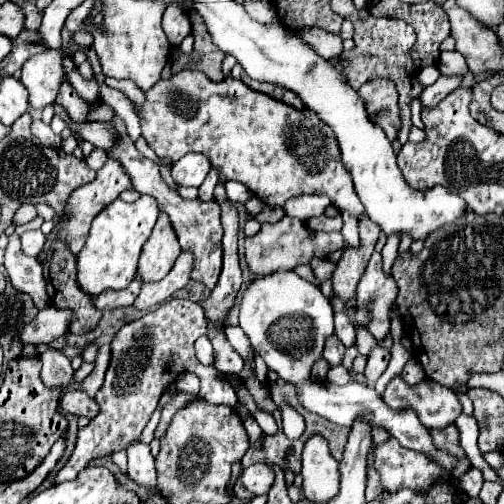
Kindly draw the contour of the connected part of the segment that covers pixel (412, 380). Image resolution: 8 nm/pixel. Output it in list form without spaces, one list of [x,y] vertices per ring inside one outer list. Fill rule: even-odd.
[[[411,359],[405,369],[403,369],[403,379],[409,383],[409,385],[415,385],[419,383],[421,379],[425,379],[425,373],[423,373],[423,367],[419,367],[419,361],[417,359]]]

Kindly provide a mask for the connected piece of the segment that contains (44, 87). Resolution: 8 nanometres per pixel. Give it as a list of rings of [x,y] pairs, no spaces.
[[[47,49],[45,53],[39,53],[39,55],[33,55],[25,65],[23,65],[23,71],[21,71],[21,81],[23,85],[27,87],[29,91],[29,103],[33,109],[43,109],[47,107],[49,103],[55,101],[57,93],[59,93],[59,87],[65,79],[65,67],[63,67],[63,61],[65,57],[71,57],[69,51],[65,49]]]

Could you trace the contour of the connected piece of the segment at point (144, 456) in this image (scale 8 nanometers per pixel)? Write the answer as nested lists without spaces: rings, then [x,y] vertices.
[[[135,441],[127,447],[127,473],[131,479],[135,479],[137,483],[149,485],[153,487],[157,483],[157,475],[155,475],[155,465],[153,465],[153,455],[149,451],[149,445]]]

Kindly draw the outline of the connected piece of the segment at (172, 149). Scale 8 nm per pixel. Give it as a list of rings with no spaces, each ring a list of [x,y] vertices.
[[[181,71],[171,79],[157,81],[157,85],[145,93],[145,105],[139,117],[143,137],[153,147],[157,157],[167,157],[175,163],[191,151],[201,153],[221,175],[243,183],[265,205],[269,203],[271,207],[281,207],[293,195],[327,195],[339,211],[347,211],[357,219],[365,213],[365,207],[355,193],[353,179],[343,167],[341,149],[333,129],[309,107],[295,109],[293,105],[285,105],[265,93],[253,91],[243,81],[233,77],[225,77],[215,83],[203,73]]]

